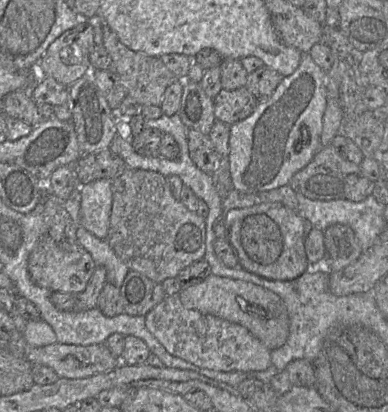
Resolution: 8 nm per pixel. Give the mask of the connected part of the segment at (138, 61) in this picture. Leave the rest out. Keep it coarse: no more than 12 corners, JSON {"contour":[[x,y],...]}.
{"contour":[[104,19],[102,45],[127,96],[160,107],[176,76],[127,48]]}

